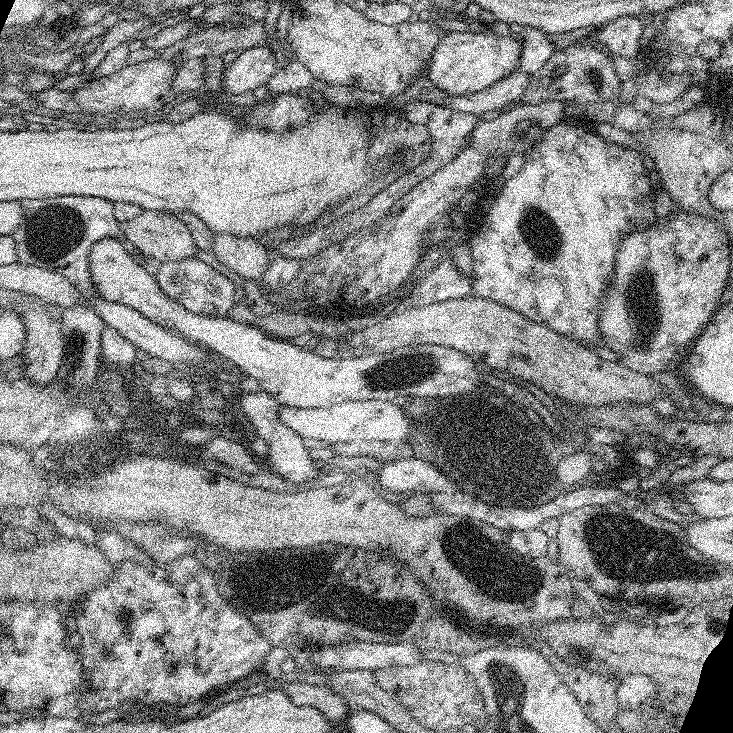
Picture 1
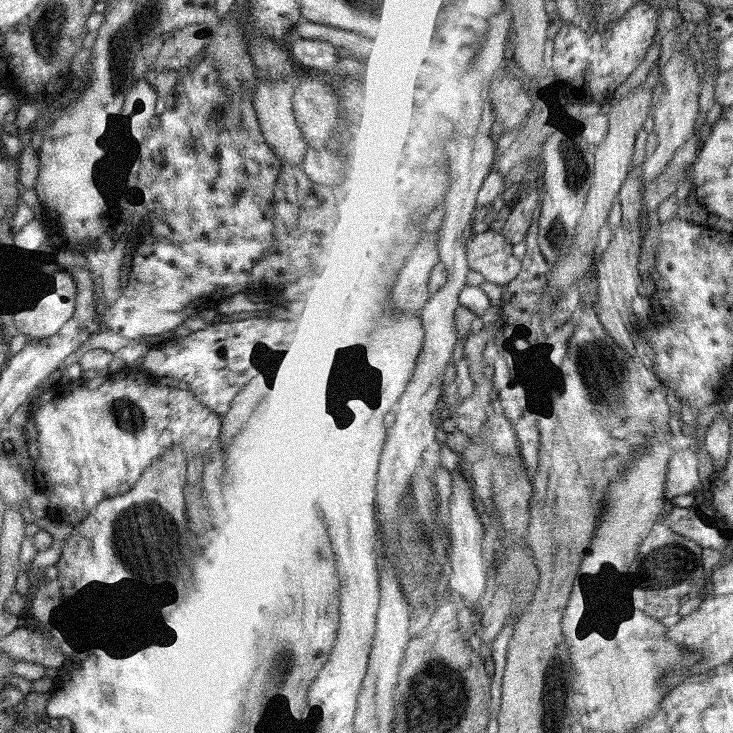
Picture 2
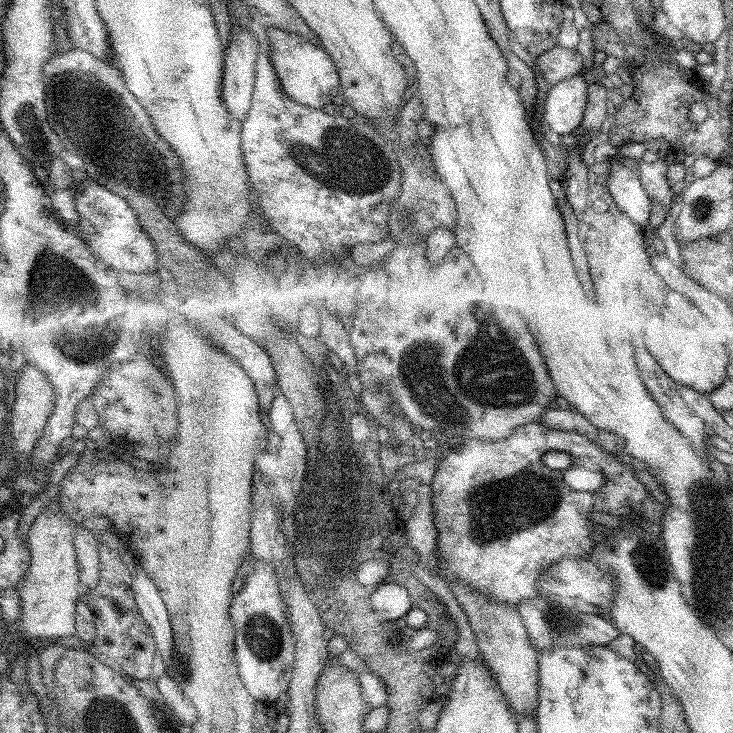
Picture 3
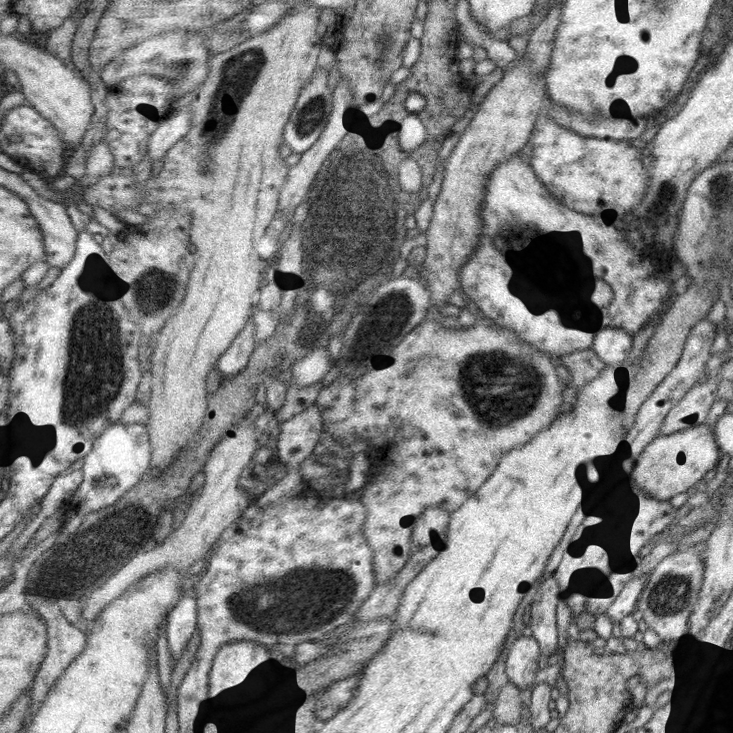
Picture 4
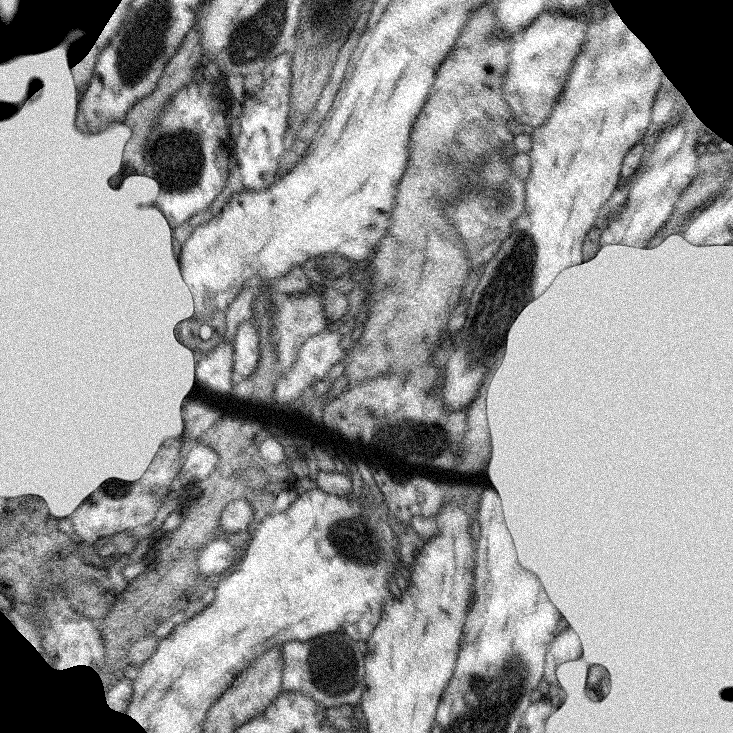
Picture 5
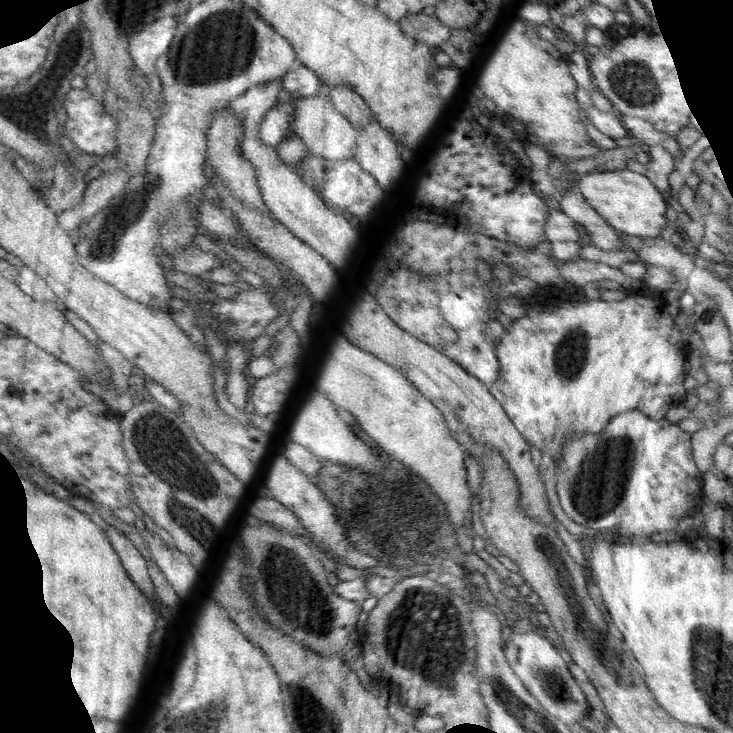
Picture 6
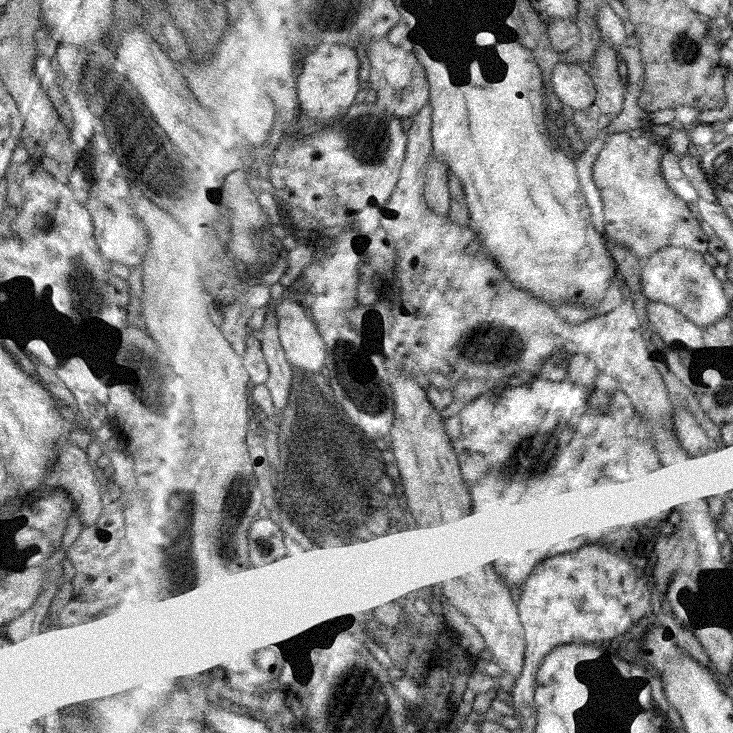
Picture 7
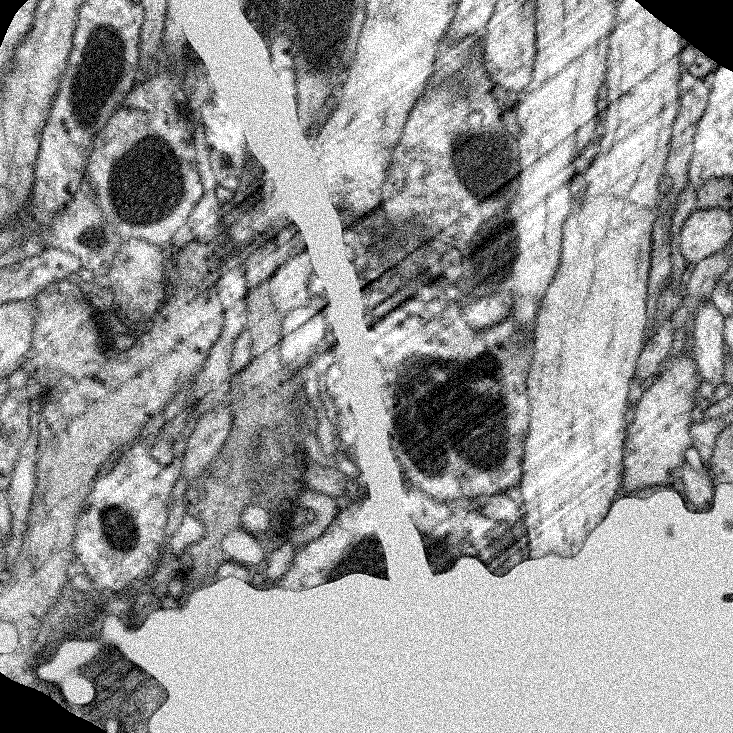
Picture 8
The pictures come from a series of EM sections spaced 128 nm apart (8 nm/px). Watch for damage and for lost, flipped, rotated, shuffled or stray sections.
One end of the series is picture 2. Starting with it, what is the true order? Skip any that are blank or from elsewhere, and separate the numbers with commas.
2, 6, 1, 7, 4, 3, 8, 5

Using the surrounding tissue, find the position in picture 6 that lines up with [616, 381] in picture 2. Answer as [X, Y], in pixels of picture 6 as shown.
[155, 448]

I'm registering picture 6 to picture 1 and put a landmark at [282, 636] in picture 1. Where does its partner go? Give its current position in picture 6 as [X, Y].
[153, 511]

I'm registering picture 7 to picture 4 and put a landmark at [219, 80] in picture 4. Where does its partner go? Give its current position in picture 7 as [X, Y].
[162, 581]

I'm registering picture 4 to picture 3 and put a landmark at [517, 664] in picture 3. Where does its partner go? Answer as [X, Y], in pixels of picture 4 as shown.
[527, 74]

